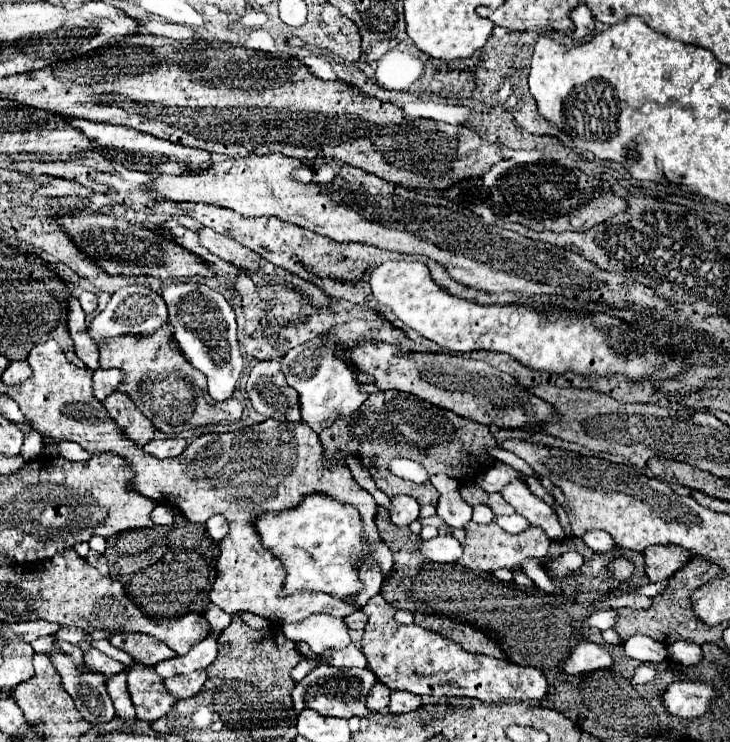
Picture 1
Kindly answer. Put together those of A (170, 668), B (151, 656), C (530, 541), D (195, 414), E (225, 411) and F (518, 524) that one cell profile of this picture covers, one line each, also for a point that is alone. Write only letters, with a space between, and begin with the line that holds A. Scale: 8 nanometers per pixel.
A
B
C
D E
F

